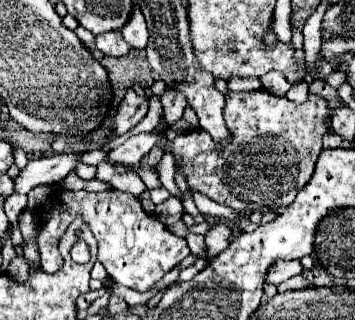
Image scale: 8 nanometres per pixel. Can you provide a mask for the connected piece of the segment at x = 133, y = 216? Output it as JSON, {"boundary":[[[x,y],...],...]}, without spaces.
{"boundary":[[[119,190],[105,192],[59,192],[52,193],[47,202],[39,208],[39,254],[41,268],[45,272],[57,272],[63,266],[63,258],[57,250],[57,240],[75,218],[85,218],[91,232],[99,240],[99,262],[105,266],[107,274],[127,288],[147,292],[151,290],[173,266],[191,254],[185,238],[175,236],[163,222],[153,214],[147,214],[139,198]]]}

